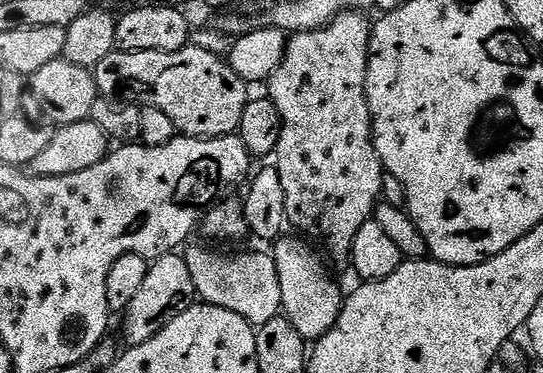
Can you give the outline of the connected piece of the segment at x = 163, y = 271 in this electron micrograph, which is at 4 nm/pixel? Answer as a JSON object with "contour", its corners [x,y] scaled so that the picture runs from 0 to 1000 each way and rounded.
{"contour":[[[322,678],[282,697],[273,721],[273,743],[265,743],[263,769],[250,786],[243,818],[236,818],[236,828],[223,847],[223,906],[232,906],[230,917],[241,930],[265,925],[265,914],[280,914],[280,903],[287,903],[295,882],[324,861],[324,850],[331,850],[331,839],[355,823],[359,810],[361,783],[354,764],[354,732],[346,732],[341,692]]]}

